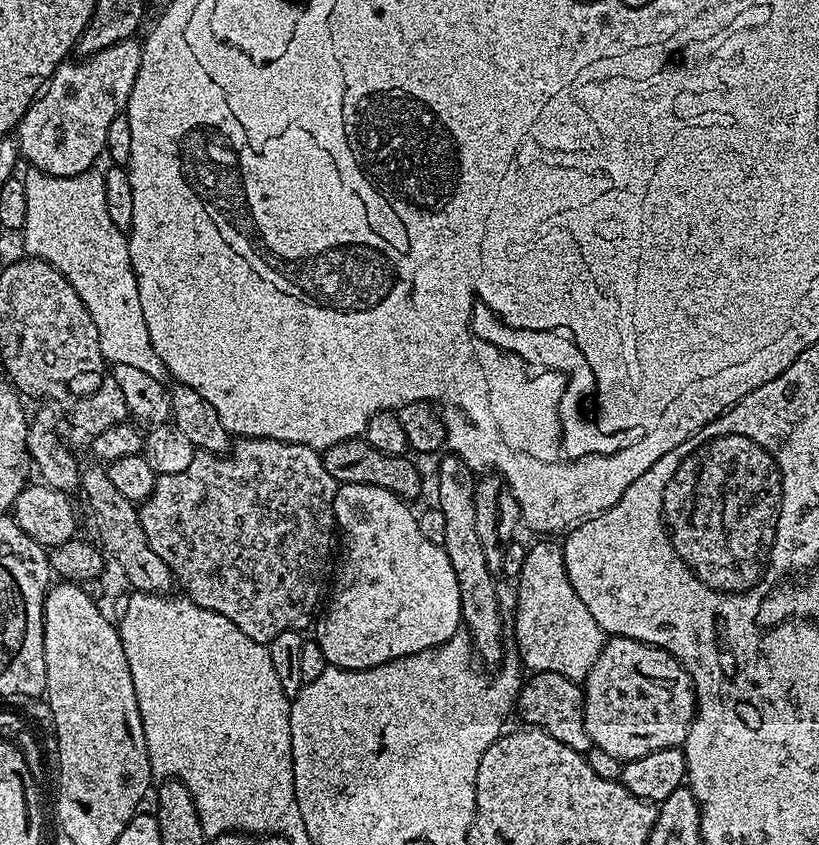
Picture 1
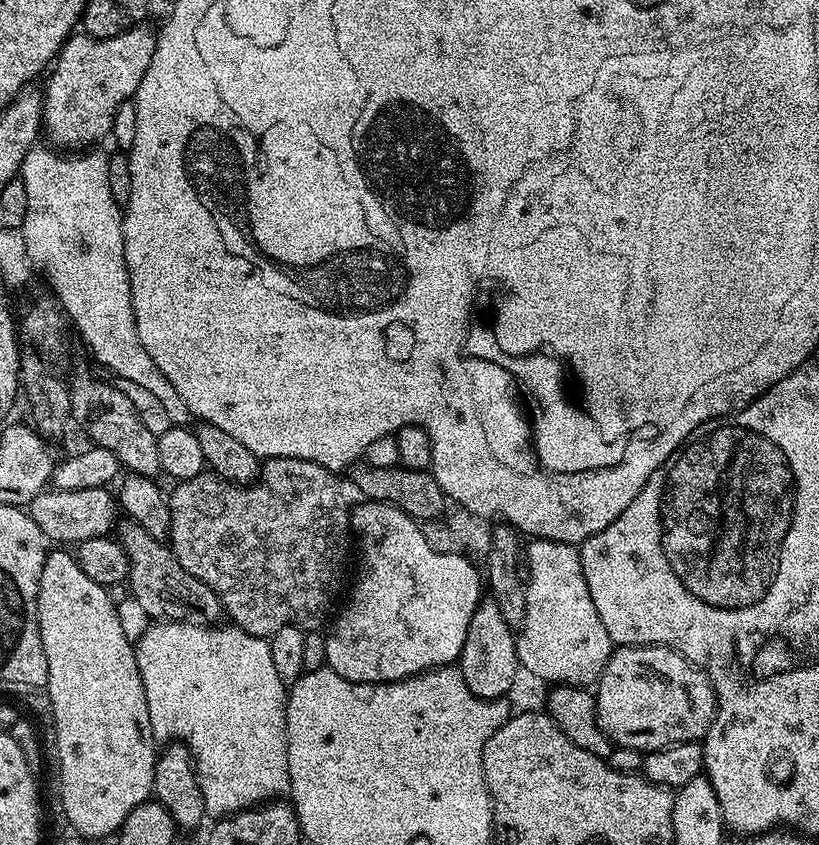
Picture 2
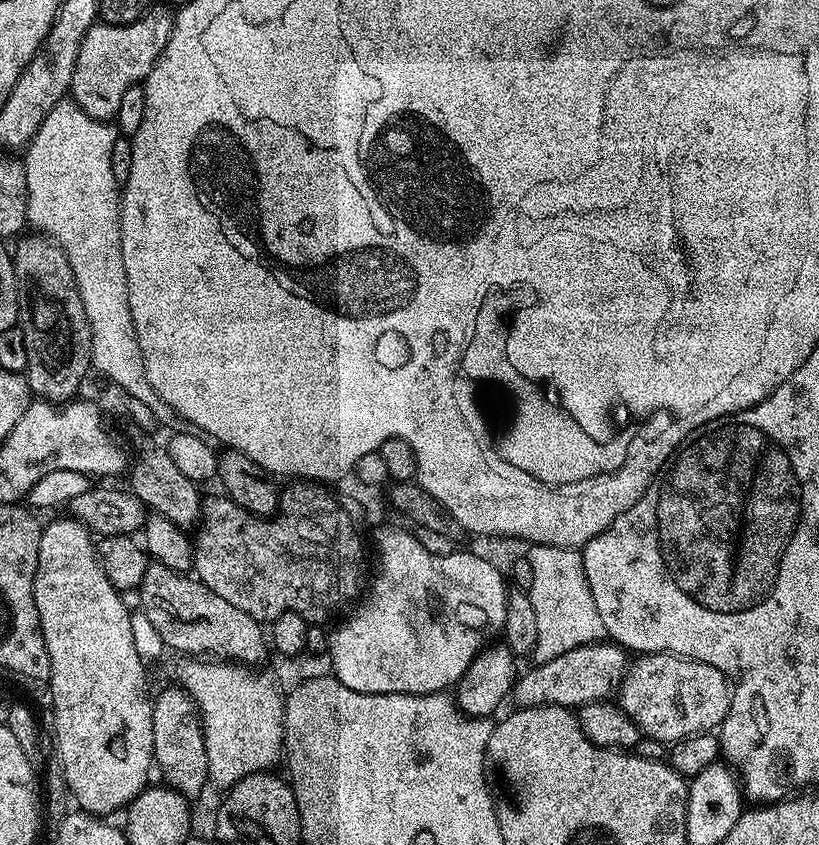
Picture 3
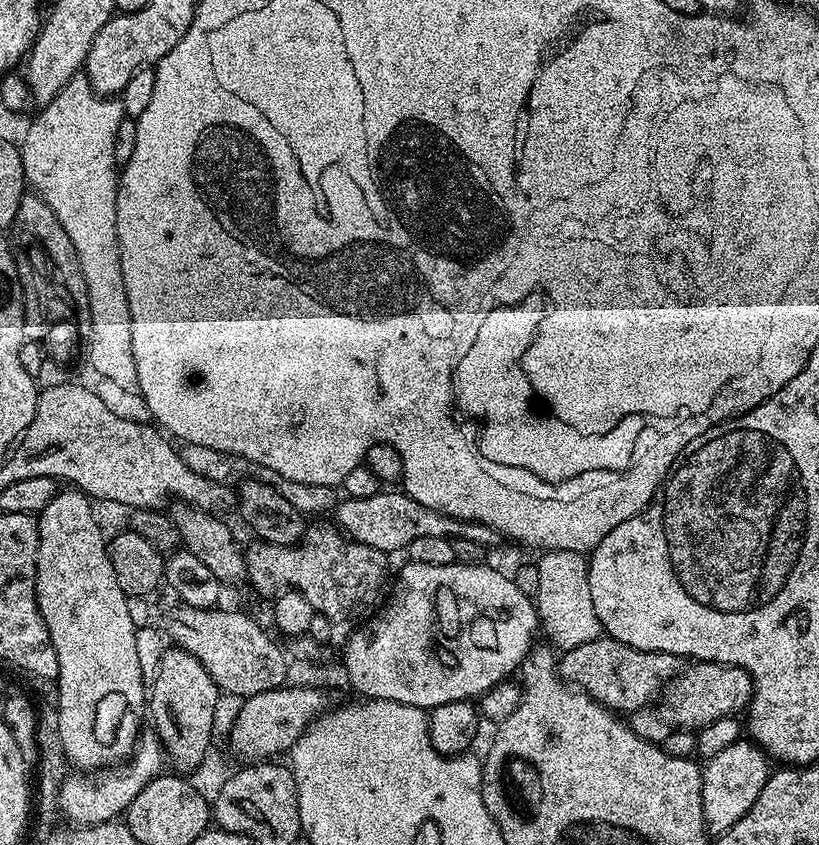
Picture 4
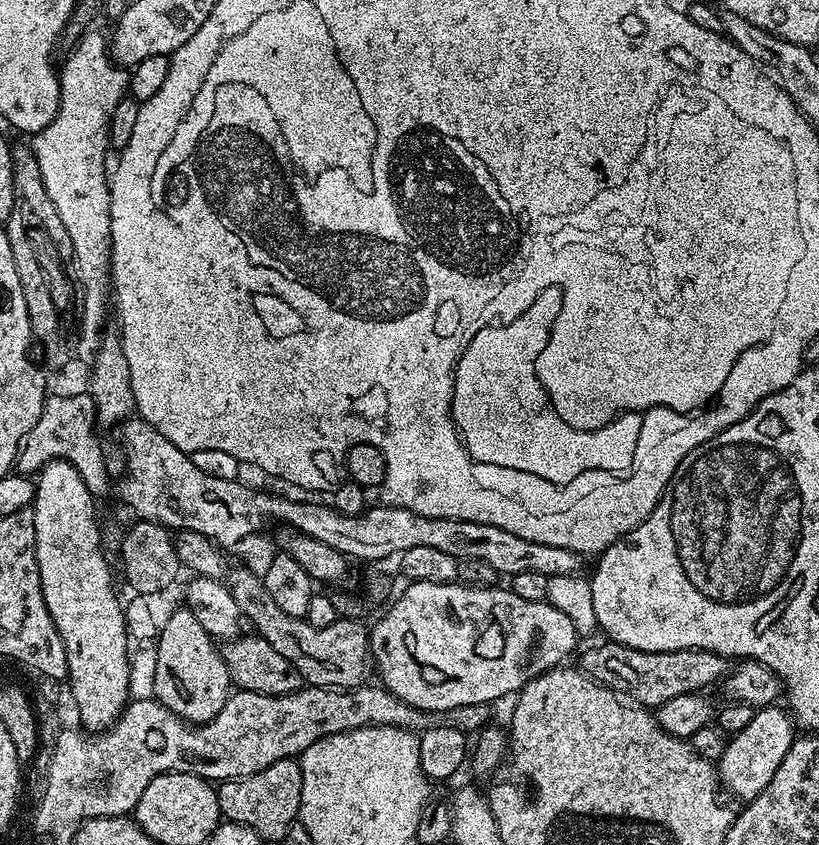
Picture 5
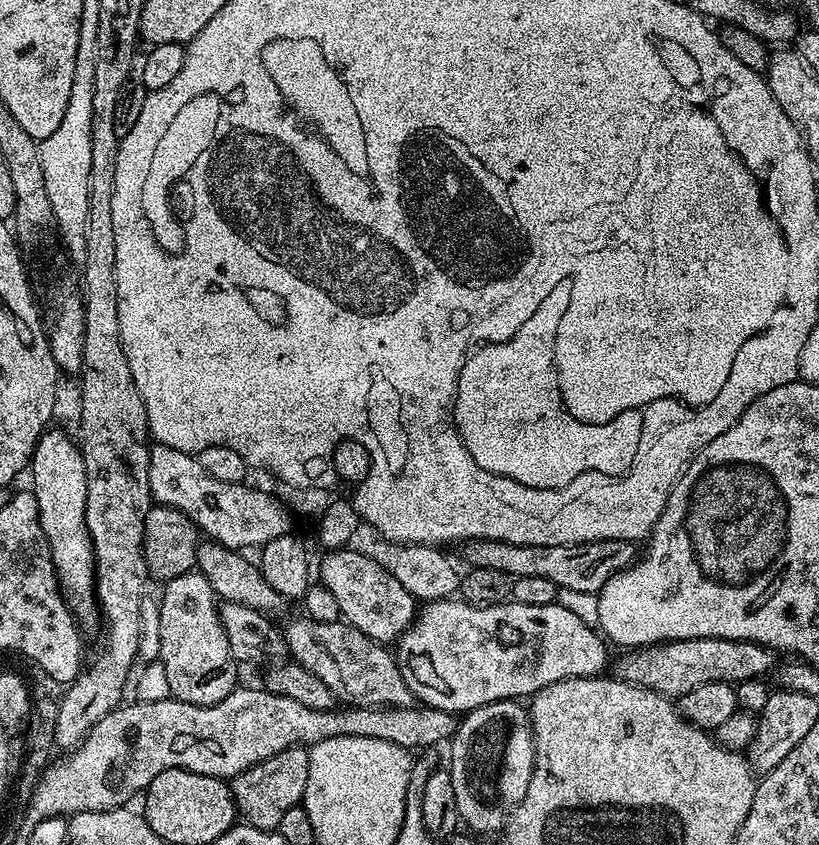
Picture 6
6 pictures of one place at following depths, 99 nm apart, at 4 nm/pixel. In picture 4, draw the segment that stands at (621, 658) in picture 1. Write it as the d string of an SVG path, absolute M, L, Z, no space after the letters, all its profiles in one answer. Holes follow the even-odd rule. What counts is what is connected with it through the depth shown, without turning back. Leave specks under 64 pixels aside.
M696 662L691 666L693 668L689 672L688 669L681 671L680 675L667 685L662 696L665 704L663 707L681 729L699 730L710 726L710 722L718 722L718 718L736 716L747 709L752 701L752 679L750 674L746 674L746 670L733 664L711 662Z

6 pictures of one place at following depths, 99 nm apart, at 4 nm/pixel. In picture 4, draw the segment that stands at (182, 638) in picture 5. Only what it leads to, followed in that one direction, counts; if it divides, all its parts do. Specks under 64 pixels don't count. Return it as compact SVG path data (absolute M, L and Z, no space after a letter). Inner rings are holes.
M175 646L169 649L156 668L156 677L153 680L151 677L150 687L146 692L146 712L149 717L152 715L151 731L160 739L171 767L173 764L176 767L173 769L188 774L191 768L198 767L208 756L208 747L212 744L212 731L216 728L216 703L222 699L222 693L217 688L214 678L206 674L202 662L194 658L194 654Z

